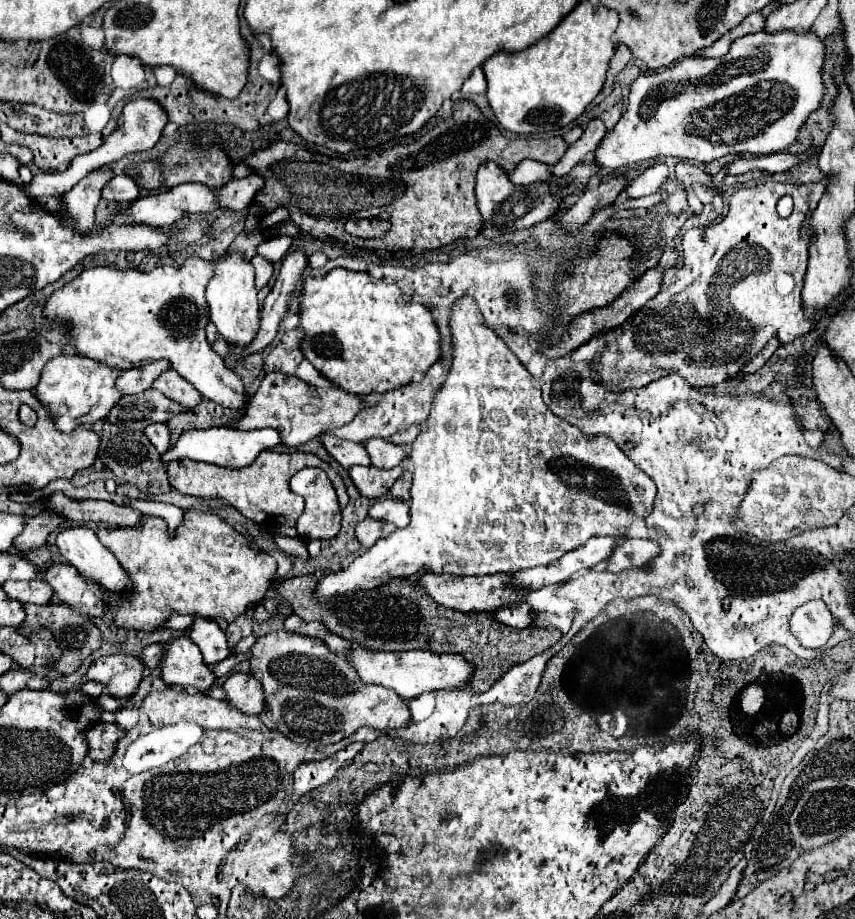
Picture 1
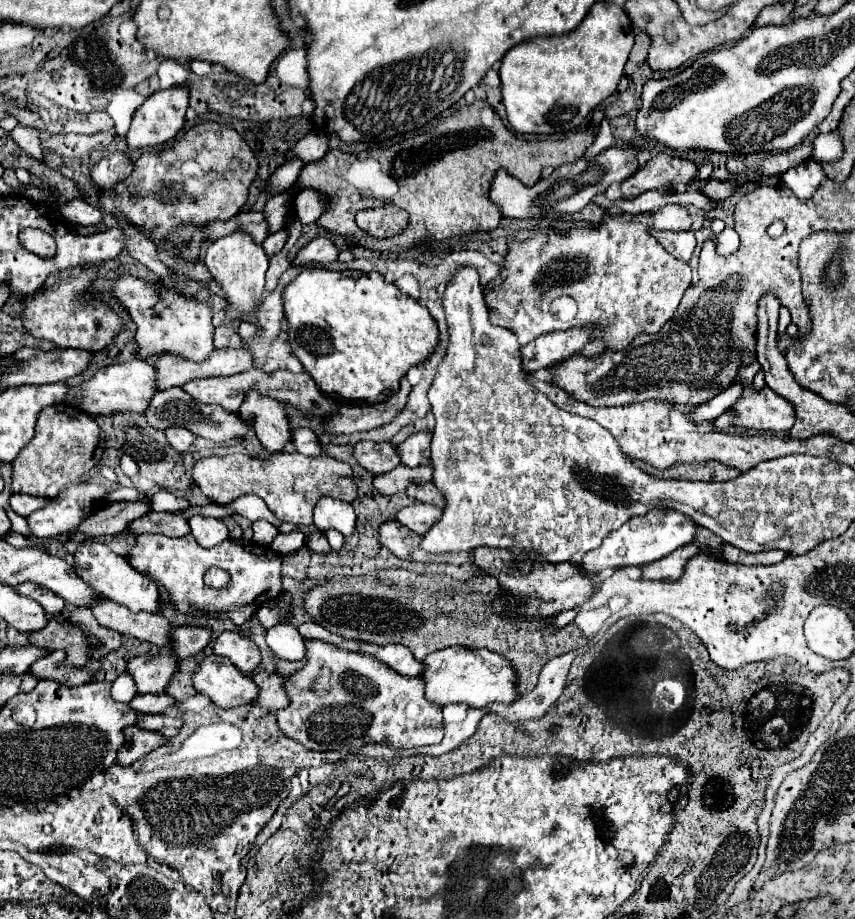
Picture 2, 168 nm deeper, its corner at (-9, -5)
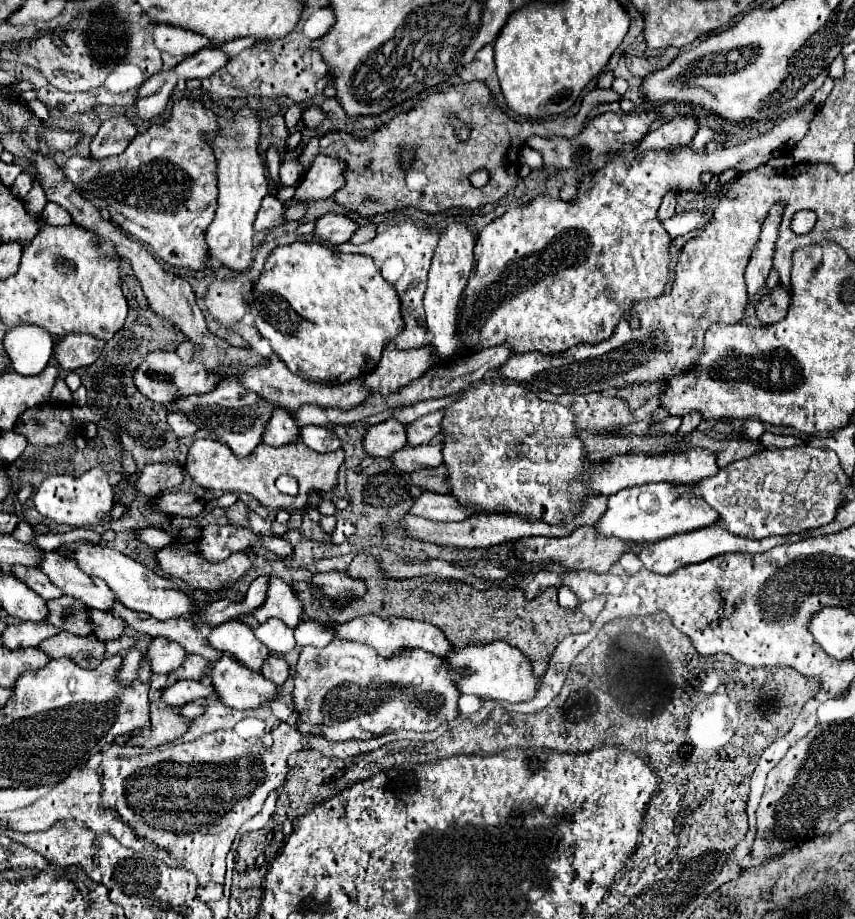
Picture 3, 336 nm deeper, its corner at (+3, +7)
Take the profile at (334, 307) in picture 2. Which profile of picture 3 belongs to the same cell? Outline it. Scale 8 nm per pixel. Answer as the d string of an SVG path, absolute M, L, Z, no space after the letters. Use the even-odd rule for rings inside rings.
M294 242L272 250L264 272L254 284L250 312L256 318L258 332L270 340L274 354L286 362L288 370L304 376L304 380L320 380L322 384L344 384L346 380L366 376L380 362L386 344L404 332L398 292L380 276L372 258L362 254L334 254L334 250L318 242Z

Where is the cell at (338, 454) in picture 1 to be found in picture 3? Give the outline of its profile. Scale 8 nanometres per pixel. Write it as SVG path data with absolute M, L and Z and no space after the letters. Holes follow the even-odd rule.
M388 418L386 422L380 422L376 426L368 426L362 438L364 452L376 458L388 458L392 452L404 446L406 446L404 424L400 424L394 418Z

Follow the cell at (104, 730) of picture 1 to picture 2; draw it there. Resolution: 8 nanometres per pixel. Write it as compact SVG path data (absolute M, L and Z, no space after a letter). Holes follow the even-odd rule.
M138 726L126 728L126 744L120 748L118 752L118 764L122 766L130 766L136 760L142 760L146 754L150 754L152 750L156 750L158 746L164 746L168 742L168 738L160 732L152 732L152 730L142 730Z

